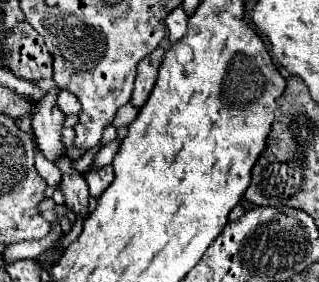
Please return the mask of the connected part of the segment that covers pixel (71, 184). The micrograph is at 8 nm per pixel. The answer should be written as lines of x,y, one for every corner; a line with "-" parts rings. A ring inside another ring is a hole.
64,156
64,160
60,160
60,164
56,164
62,170
62,182
60,188
64,192
64,202
66,206
76,214
86,218
88,216
88,184
84,180
84,176
80,172
76,172
72,168
72,160
68,156

